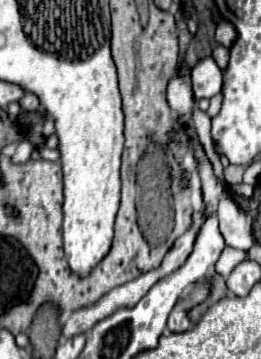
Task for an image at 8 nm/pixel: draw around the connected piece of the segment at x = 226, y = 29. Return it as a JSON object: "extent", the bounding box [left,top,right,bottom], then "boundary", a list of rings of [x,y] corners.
{"extent":[215,21,237,49],"boundary":[[[221,21],[221,23],[217,25],[217,31],[215,31],[215,39],[217,39],[217,43],[219,43],[219,45],[223,45],[223,47],[231,49],[233,41],[237,39],[235,27],[233,27],[229,21]]]}

